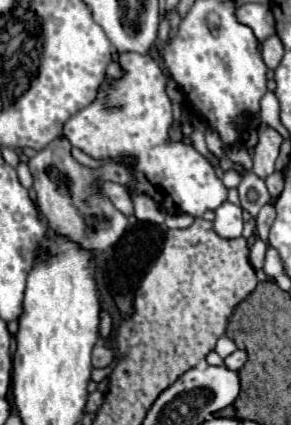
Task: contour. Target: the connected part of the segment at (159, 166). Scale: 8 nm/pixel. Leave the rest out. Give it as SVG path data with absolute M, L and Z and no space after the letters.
M133 51L121 53L119 65L125 69L125 77L121 77L121 81L105 81L93 105L65 123L63 135L73 147L93 159L133 155L135 163L131 173L137 179L137 189L153 197L167 213L185 211L193 217L201 217L205 211L215 211L227 201L227 189L221 179L217 179L215 167L201 153L191 145L169 141L167 133L173 121L173 103L165 93L167 77L161 65L151 55Z

